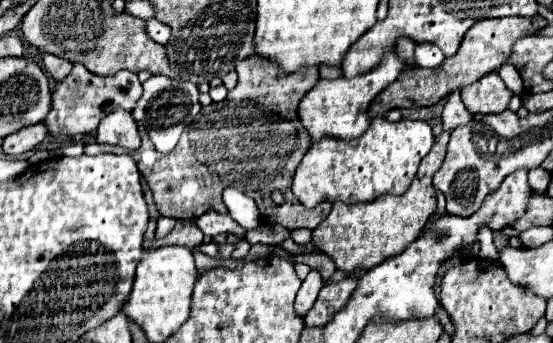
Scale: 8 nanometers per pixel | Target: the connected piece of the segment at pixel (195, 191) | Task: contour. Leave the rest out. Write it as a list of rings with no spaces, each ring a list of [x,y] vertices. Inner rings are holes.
[[[249,56],[237,64],[239,82],[219,104],[201,108],[197,120],[185,128],[181,140],[169,154],[155,150],[147,132],[141,128],[141,146],[131,152],[139,166],[141,176],[147,180],[155,204],[161,216],[195,220],[209,208],[227,214],[221,202],[221,192],[225,186],[235,186],[247,196],[255,198],[261,218],[271,224],[281,224],[287,230],[319,226],[331,206],[305,208],[291,192],[291,178],[311,146],[311,136],[305,132],[301,118],[297,116],[297,106],[301,98],[319,82],[319,66],[303,66],[297,72],[283,74],[277,62],[263,56]],[[271,190],[281,190],[285,202],[281,206],[273,204],[269,198]]]

